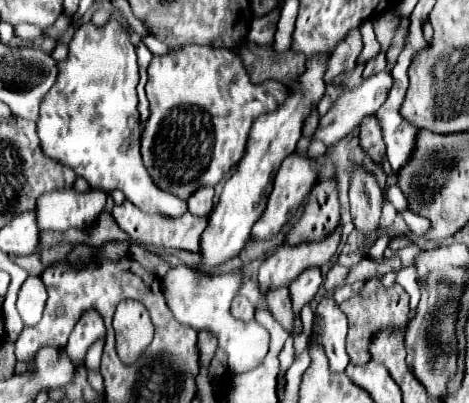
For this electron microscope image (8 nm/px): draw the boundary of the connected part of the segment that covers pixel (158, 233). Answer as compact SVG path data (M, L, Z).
M125 201L123 205L115 205L113 207L113 219L117 221L117 225L133 239L139 241L145 247L153 247L153 249L183 249L189 253L199 253L201 247L201 235L207 227L207 219L205 217L179 217L179 219L169 219L163 215L145 215L141 213L135 205L131 205L129 201Z

